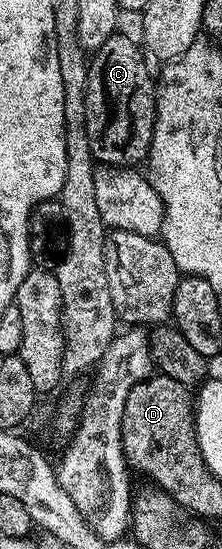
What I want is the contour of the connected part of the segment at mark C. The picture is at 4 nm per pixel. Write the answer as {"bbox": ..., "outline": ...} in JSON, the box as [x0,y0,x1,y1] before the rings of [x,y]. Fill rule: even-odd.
{"bbox":[85,34,157,168],"outline":[[[122,34],[110,36],[105,46],[94,52],[89,60],[85,126],[91,153],[103,166],[129,168],[142,165],[151,149],[157,84],[153,76],[151,80],[144,49],[136,41],[135,44]]]}

